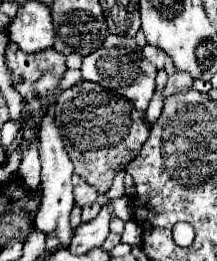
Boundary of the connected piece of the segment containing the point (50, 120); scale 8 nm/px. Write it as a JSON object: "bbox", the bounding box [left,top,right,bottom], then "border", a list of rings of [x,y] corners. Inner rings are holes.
{"bbox":[34,113,74,245],"border":[[[46,113],[40,121],[40,137],[38,137],[38,151],[40,151],[40,161],[42,161],[42,179],[40,179],[40,189],[42,189],[42,203],[36,213],[34,225],[42,233],[54,233],[62,245],[68,245],[72,239],[72,227],[70,227],[70,211],[74,207],[74,195],[72,195],[72,183],[70,177],[74,173],[72,161],[64,149],[64,141],[60,137],[60,129],[54,123],[54,117]]]}

